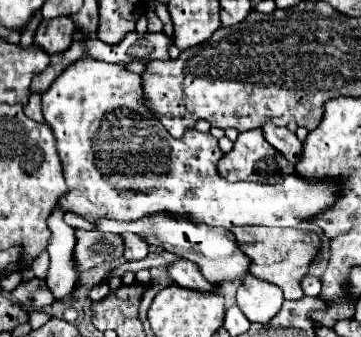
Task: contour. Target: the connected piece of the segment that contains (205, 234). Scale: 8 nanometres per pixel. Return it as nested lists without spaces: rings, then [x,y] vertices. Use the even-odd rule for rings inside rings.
[[[154,213],[154,215],[148,215],[146,219],[138,219],[134,223],[118,223],[118,221],[110,221],[110,219],[98,219],[94,223],[94,227],[104,233],[126,233],[126,231],[136,233],[142,239],[146,239],[150,245],[156,245],[164,251],[170,251],[182,259],[196,263],[200,267],[202,275],[214,285],[228,281],[228,279],[232,281],[232,279],[244,277],[252,265],[252,261],[240,251],[236,239],[234,239],[234,233],[230,233],[228,229],[194,223],[186,217],[178,217],[178,215],[170,215],[170,213],[158,213],[158,215]]]

